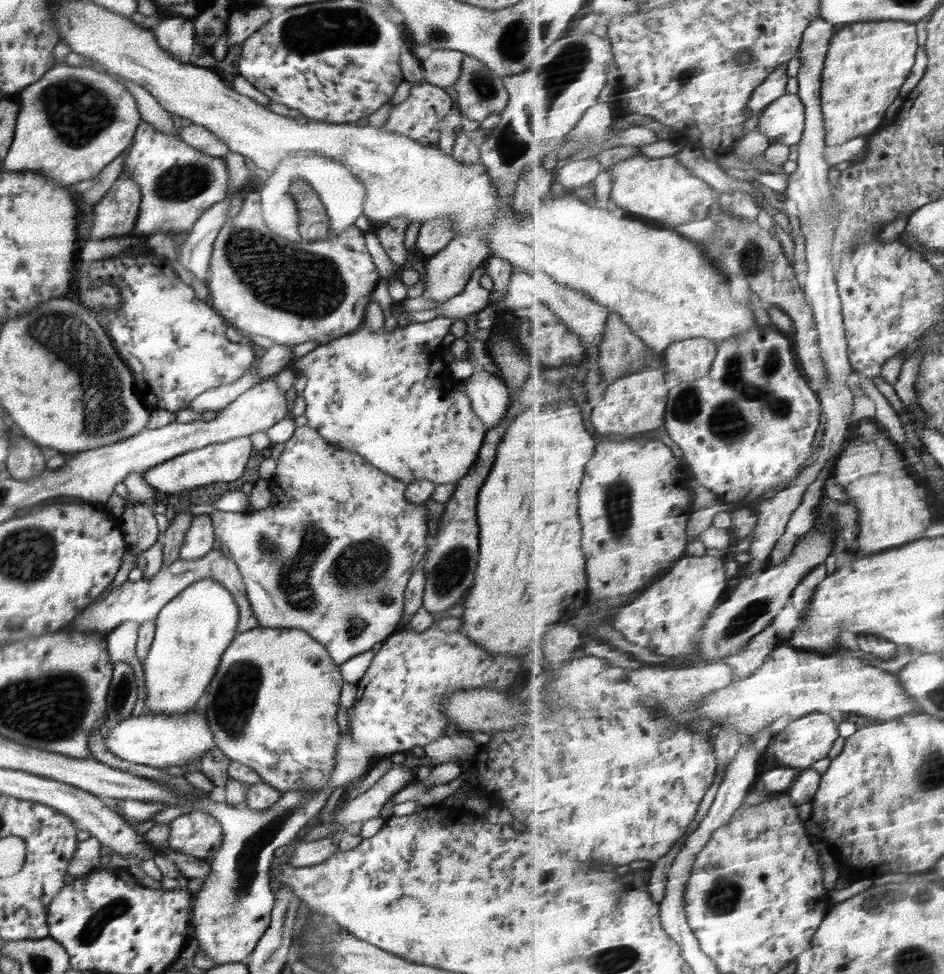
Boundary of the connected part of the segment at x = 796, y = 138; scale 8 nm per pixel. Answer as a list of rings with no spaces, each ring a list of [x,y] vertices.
[[[786,93],[762,113],[758,126],[764,129],[772,144],[798,145],[807,128],[803,98],[799,94]]]

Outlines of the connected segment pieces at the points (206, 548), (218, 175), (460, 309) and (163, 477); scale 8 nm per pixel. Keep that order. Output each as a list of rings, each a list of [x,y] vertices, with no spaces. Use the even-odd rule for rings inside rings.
[[[196,513],[180,546],[180,559],[196,560],[213,549],[215,533],[208,513]]]
[[[140,121],[123,170],[140,185],[139,215],[131,236],[145,238],[160,230],[173,236],[189,231],[210,206],[230,196],[228,169],[223,157],[214,157],[185,143],[179,135],[162,133],[152,124]]]
[[[483,264],[472,272],[462,293],[458,293],[457,296],[437,305],[432,310],[408,312],[401,309],[396,311],[397,319],[406,317],[408,324],[422,324],[434,318],[446,317],[451,318],[452,321],[458,321],[478,314],[489,305],[491,294],[489,290],[480,286],[480,278],[484,273],[486,273],[486,266]]]
[[[249,437],[234,438],[228,442],[220,442],[204,446],[204,448],[189,450],[170,458],[151,470],[144,472],[144,479],[150,483],[160,494],[188,493],[191,488],[205,486],[214,482],[232,482],[238,480],[246,470],[246,465],[253,452]]]

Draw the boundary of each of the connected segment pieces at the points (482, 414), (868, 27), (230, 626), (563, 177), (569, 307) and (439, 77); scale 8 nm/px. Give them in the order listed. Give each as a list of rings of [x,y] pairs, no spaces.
[[[477,367],[472,376],[464,380],[464,388],[472,410],[487,430],[504,420],[510,406],[510,392],[500,374]]]
[[[906,20],[866,21],[844,27],[832,37],[830,53],[823,74],[823,111],[826,119],[826,142],[842,148],[855,138],[884,127],[886,112],[900,98],[900,90],[912,74],[918,56],[918,24]]]
[[[206,578],[190,584],[160,609],[150,650],[142,662],[147,712],[180,715],[197,708],[204,688],[208,688],[218,670],[222,653],[237,634],[238,619],[239,610],[232,594],[220,583]]]
[[[596,157],[576,161],[570,160],[566,164],[557,166],[556,184],[559,188],[571,192],[578,186],[594,184],[604,170],[602,162]]]
[[[514,267],[510,281],[508,281],[508,293],[505,295],[506,306],[510,310],[526,308],[528,306],[546,305],[550,306],[555,314],[560,316],[574,334],[581,336],[586,346],[599,346],[604,340],[604,331],[608,325],[608,316],[612,313],[606,306],[599,304],[596,300],[590,299],[584,290],[576,290],[572,286],[556,282],[553,276],[546,274],[529,274]]]
[[[434,49],[427,64],[424,82],[443,88],[454,86],[460,77],[465,54],[448,49]]]

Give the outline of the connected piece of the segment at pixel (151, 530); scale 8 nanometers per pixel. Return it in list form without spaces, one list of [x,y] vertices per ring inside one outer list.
[[[148,504],[126,507],[120,517],[120,530],[124,535],[127,548],[134,554],[150,548],[161,539],[154,509]]]

